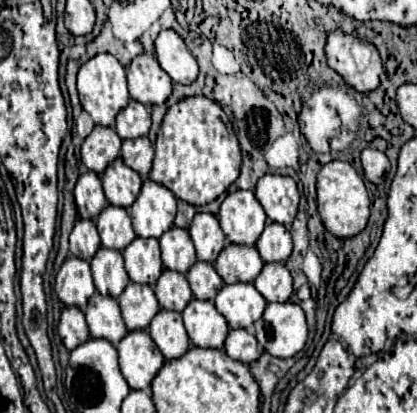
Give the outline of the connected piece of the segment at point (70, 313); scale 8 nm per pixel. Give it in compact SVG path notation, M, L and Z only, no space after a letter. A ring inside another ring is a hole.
M64 307L60 321L58 321L58 333L68 349L74 349L78 341L86 341L88 325L84 319L84 313L80 307Z

